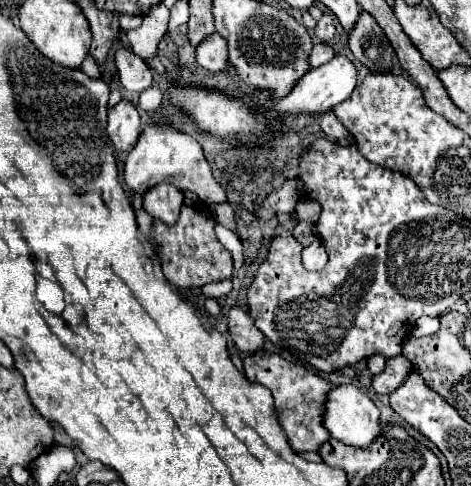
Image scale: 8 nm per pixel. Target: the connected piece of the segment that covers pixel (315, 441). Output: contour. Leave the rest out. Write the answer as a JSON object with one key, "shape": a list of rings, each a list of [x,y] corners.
{"shape":[[[258,351],[244,359],[244,373],[250,381],[256,381],[272,391],[274,407],[278,411],[280,423],[282,423],[294,451],[298,451],[298,453],[318,451],[320,445],[330,439],[330,433],[324,429],[320,417],[324,411],[326,393],[334,387],[332,383],[324,381],[320,375],[316,375],[296,363],[282,359],[276,353],[264,353],[264,351]]]}

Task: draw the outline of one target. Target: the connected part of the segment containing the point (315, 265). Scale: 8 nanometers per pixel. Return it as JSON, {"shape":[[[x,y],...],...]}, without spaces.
{"shape":[[[316,239],[308,247],[304,247],[304,251],[302,251],[302,263],[310,271],[320,271],[328,263],[326,247],[324,247],[324,243],[320,239]]]}

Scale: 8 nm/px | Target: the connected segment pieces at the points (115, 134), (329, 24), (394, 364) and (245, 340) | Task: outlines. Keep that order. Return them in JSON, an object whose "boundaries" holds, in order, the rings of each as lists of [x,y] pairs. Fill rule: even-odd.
{"boundaries":[[[[122,99],[108,109],[108,135],[116,145],[116,155],[130,151],[140,137],[140,115],[132,101]]],[[[322,15],[322,19],[318,21],[314,33],[316,33],[316,37],[318,37],[320,41],[330,41],[330,39],[334,37],[334,33],[336,33],[332,17],[330,17],[330,15]]],[[[392,357],[386,361],[386,369],[372,377],[372,387],[378,395],[388,395],[392,393],[392,389],[398,389],[404,383],[404,377],[408,377],[408,373],[412,371],[412,363],[404,357]]],[[[232,307],[228,311],[228,331],[234,345],[242,353],[254,353],[264,343],[262,331],[256,329],[256,325],[252,323],[252,317],[240,307]]]]}

